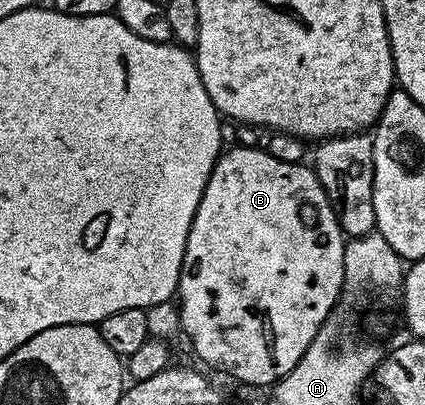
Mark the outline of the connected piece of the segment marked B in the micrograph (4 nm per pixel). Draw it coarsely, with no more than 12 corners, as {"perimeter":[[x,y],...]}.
{"perimeter":[[226,148],[177,284],[202,361],[272,387],[345,288],[308,164]]}

